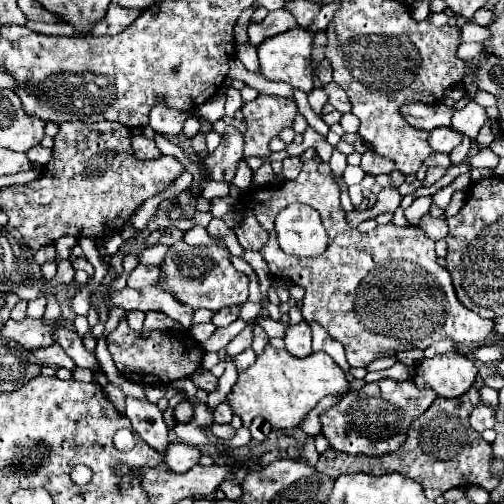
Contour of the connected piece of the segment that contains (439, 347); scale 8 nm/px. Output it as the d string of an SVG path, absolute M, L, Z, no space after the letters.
M442 340L442 342L434 342L432 346L428 346L428 348L424 350L424 354L426 354L426 358L432 358L432 356L438 356L438 354L446 354L446 352L450 352L450 350L452 350L452 344L454 344L454 342L450 342L450 340Z

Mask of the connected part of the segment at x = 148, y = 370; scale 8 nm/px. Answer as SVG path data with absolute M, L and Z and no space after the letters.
M120 320L114 332L108 336L108 350L114 358L116 368L126 380L132 380L136 384L148 386L148 384L168 384L180 378L186 378L194 374L202 366L202 348L200 344L188 334L188 332L152 332L150 338L140 338L138 332L132 332L128 328L126 320Z

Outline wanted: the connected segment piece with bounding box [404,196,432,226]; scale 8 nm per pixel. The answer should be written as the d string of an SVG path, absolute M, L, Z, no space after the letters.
M431 196L419 197L404 210L405 217L409 224L419 226L420 218L429 211L432 204Z

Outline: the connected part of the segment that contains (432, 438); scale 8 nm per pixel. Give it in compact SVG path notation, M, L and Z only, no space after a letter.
M470 388L460 398L438 398L422 416L418 416L408 430L406 442L398 448L394 454L370 458L370 456L350 456L344 452L334 452L328 448L324 454L320 454L320 460L316 464L318 472L328 474L330 478L338 478L340 474L348 472L364 472L372 476L382 476L390 472L398 472L402 476L408 476L416 480L422 488L428 500L436 500L446 490L456 486L474 486L480 484L488 492L496 488L500 478L492 478L490 466L492 466L492 446L486 444L480 436L474 436L468 424L468 416L472 412L472 406L468 408L466 402L480 402L478 388Z

